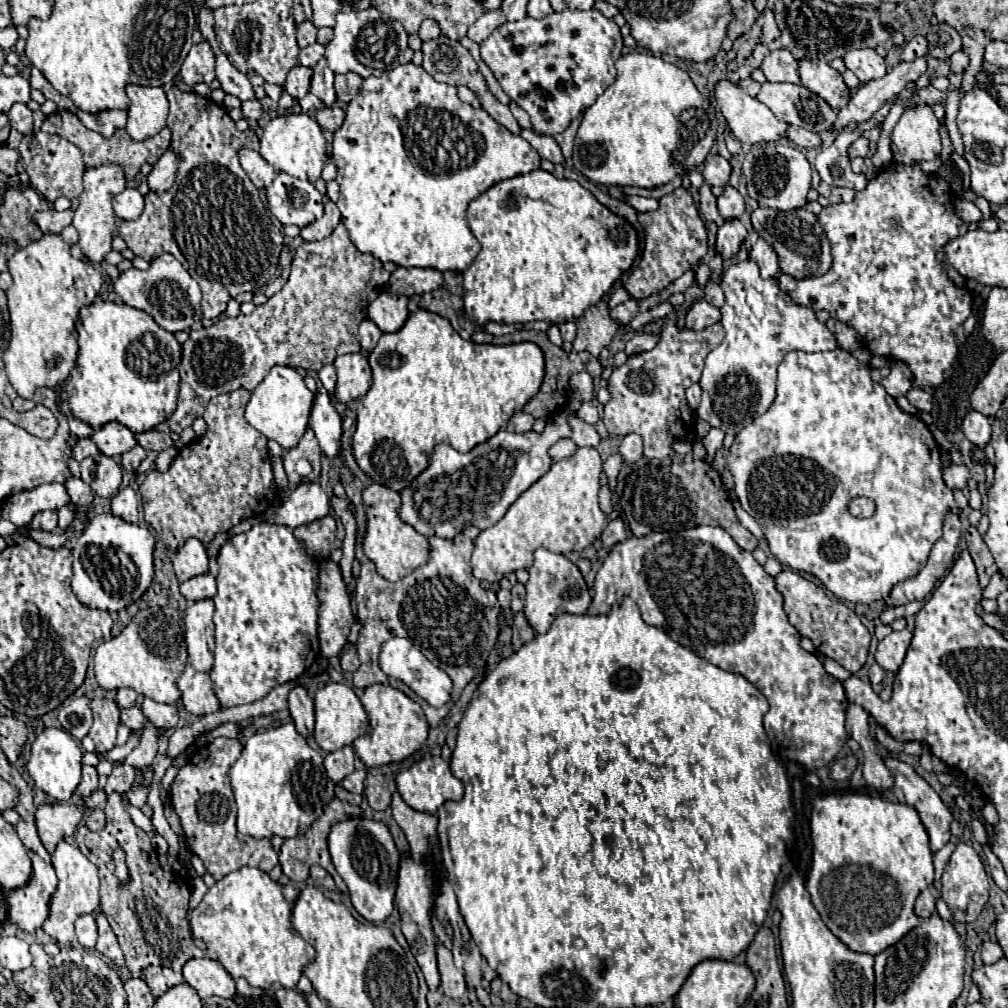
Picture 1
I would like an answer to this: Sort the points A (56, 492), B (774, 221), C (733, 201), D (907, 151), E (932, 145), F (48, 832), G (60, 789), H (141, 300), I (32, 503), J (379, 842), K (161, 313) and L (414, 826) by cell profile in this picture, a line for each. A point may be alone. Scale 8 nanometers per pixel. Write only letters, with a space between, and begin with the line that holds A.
A I
B
C
D E
F
G
H K
J
L

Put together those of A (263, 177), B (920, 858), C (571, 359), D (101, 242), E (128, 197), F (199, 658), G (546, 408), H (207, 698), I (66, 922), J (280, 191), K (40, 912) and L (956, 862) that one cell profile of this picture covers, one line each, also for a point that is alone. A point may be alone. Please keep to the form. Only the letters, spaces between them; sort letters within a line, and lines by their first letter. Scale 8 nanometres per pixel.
A
B
C G
D
E
F
H
I
J
K
L

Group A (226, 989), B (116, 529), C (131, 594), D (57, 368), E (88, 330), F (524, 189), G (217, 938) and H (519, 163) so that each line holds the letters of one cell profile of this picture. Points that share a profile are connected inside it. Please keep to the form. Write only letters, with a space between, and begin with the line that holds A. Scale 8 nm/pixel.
A
B C
D
E
F
G
H

